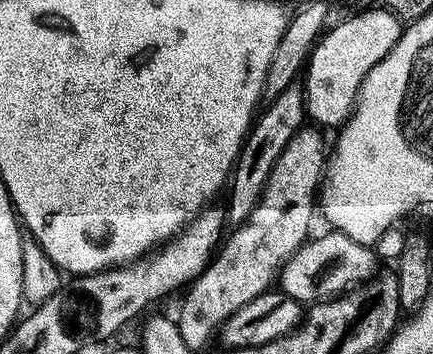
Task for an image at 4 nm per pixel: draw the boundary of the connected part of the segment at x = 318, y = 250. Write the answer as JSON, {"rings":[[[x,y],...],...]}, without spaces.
{"rings":[[[328,231],[328,234],[317,239],[313,238],[295,253],[289,263],[283,267],[282,285],[284,295],[296,300],[300,304],[310,305],[317,300],[317,279],[328,267],[338,266],[344,274],[348,275],[348,283],[354,287],[367,281],[371,282],[377,276],[378,259],[376,251],[369,246],[355,243],[345,233]]]}

